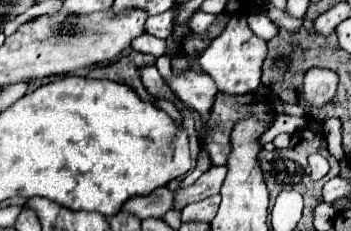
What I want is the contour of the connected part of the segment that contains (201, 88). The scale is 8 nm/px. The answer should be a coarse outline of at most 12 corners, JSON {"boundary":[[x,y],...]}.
{"boundary":[[168,54],[156,68],[186,106],[208,114],[218,92],[208,74],[174,74]]}

